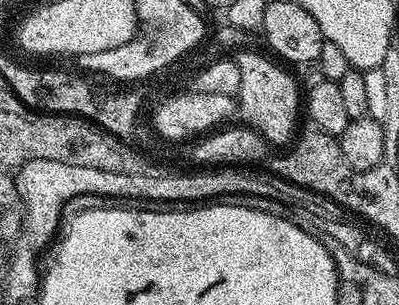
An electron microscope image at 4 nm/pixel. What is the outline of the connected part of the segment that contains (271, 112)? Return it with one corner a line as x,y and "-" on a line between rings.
239,51
239,54
235,53
233,57
237,63
237,67
241,69
241,87
237,96
237,113
240,118
243,116
244,122
242,121
242,124
250,127
272,146
273,144
283,145
287,140
290,142
297,133
295,120
298,119
299,113
301,117
301,89
299,93
294,79
282,69
284,66
278,60
272,59
270,56
267,56
268,58
262,57
259,53
243,52
247,51

